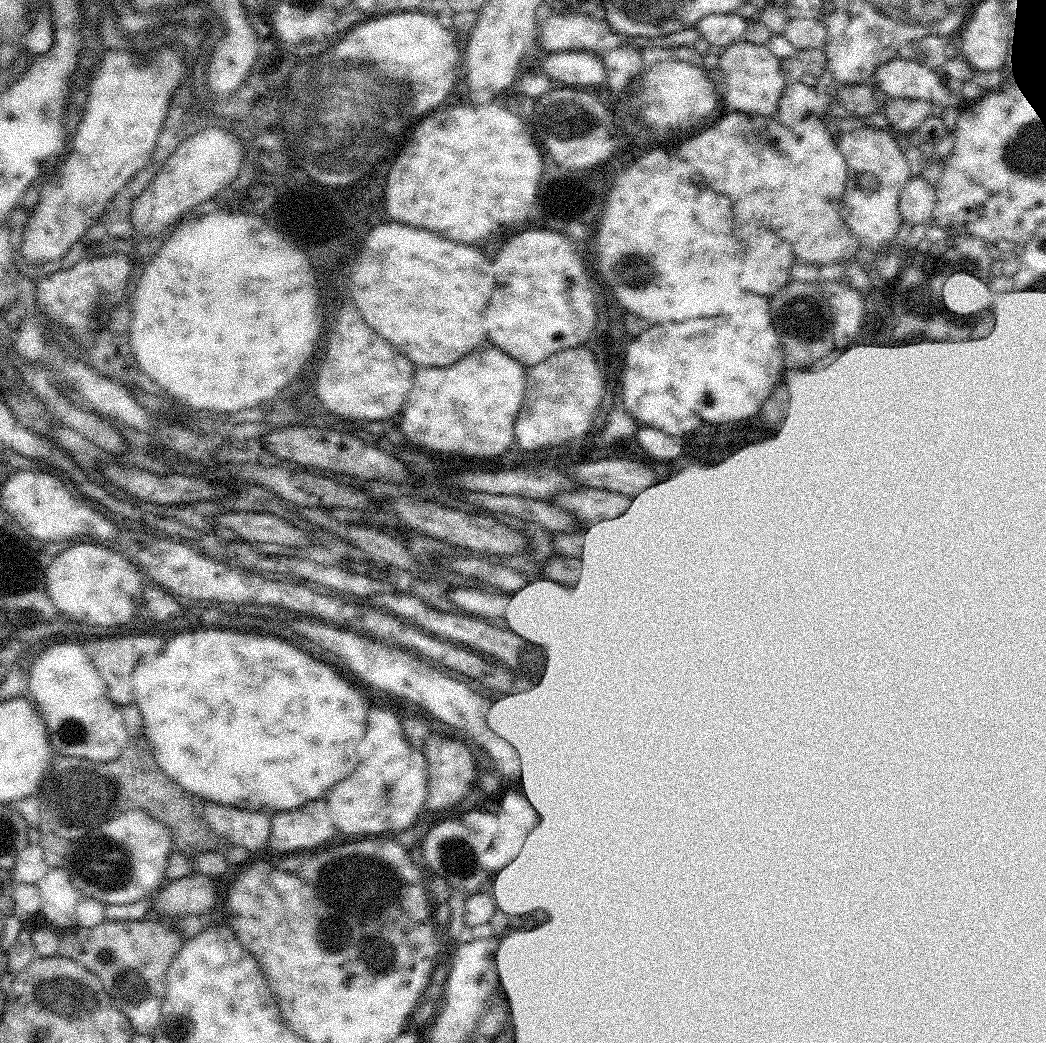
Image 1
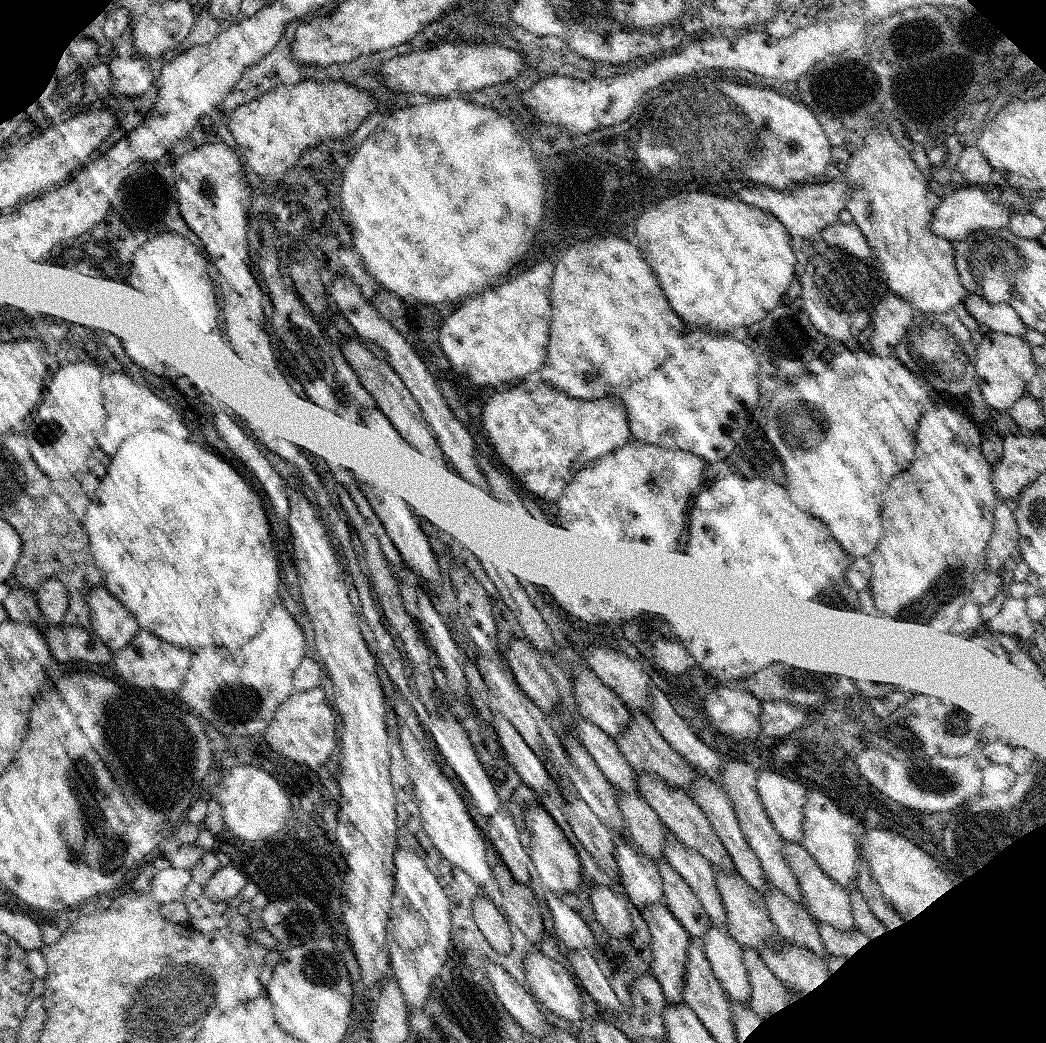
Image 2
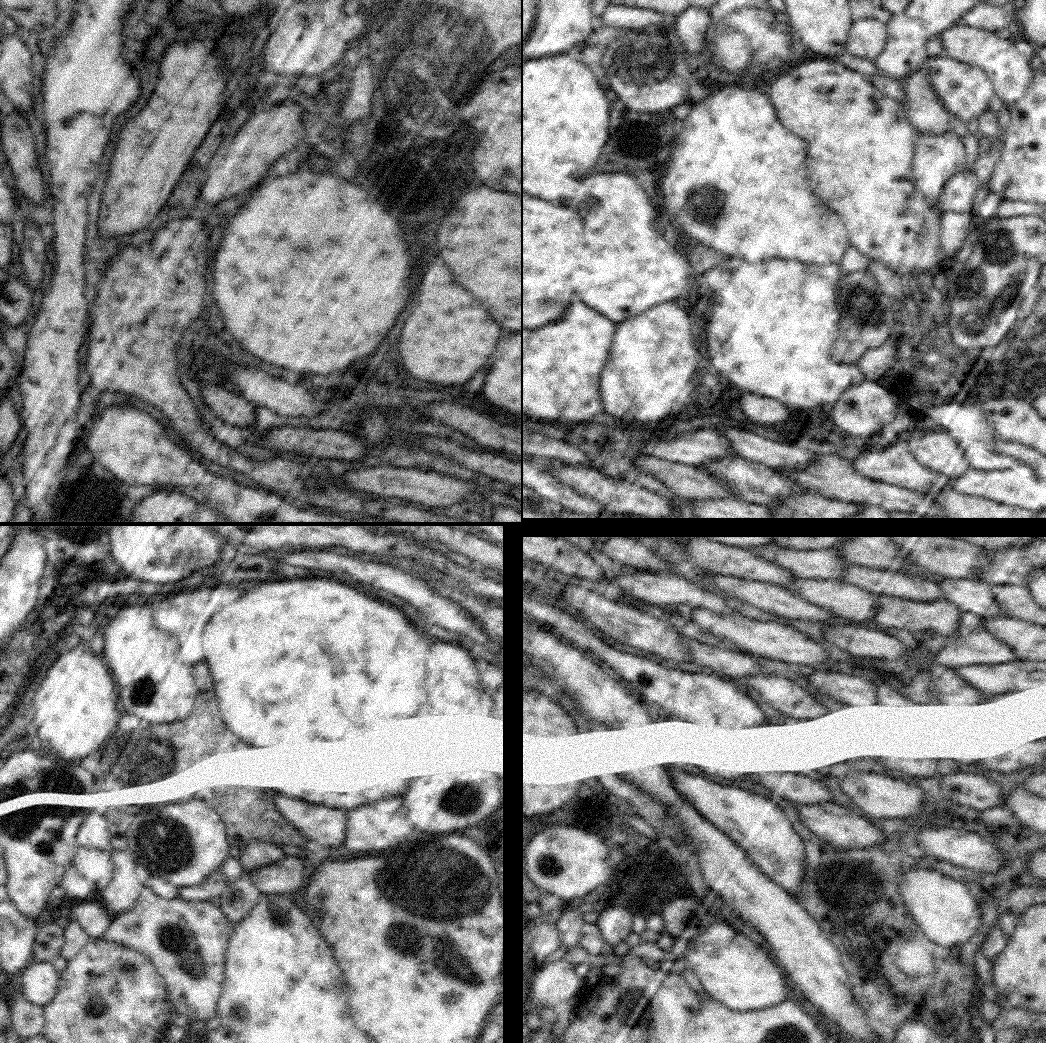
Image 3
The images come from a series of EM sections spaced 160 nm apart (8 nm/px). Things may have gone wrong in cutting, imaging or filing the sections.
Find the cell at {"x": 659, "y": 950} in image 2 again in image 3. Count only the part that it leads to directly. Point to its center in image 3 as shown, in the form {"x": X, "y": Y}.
{"x": 941, "y": 616}

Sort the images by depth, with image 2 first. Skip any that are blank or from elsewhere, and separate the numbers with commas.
2, 3, 1

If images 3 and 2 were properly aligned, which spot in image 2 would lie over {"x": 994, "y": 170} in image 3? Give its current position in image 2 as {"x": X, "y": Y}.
{"x": 1027, "y": 605}

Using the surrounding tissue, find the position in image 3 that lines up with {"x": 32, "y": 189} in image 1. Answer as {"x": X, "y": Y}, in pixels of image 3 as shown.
{"x": 124, "y": 127}

